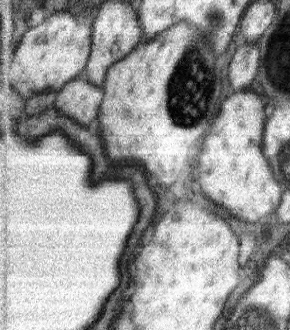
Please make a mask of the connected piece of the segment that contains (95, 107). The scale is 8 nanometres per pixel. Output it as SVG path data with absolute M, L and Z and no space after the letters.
M84 76L65 85L56 107L84 125L91 126L97 118L101 118L106 98L105 86L99 86Z

